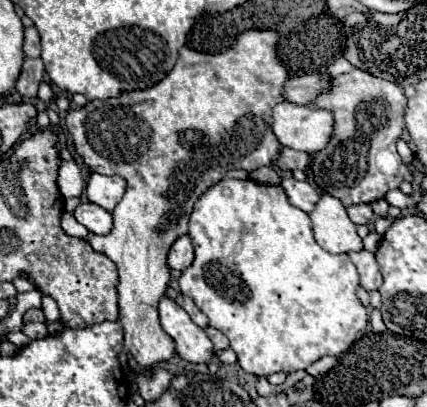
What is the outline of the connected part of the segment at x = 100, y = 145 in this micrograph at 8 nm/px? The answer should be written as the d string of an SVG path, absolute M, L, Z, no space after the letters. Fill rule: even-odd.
M247 30L243 34L239 34L239 38L235 40L235 44L225 50L223 54L201 54L201 52L195 52L191 48L181 48L179 50L179 58L173 66L173 70L161 80L157 82L155 86L151 88L145 88L145 90L133 90L133 92L121 92L117 98L109 98L109 100L91 100L87 102L87 106L83 108L77 108L77 110L69 110L67 118L65 118L65 124L67 124L67 130L69 134L73 136L73 144L75 144L75 156L87 166L89 172L99 172L99 174L117 174L121 178L125 178L127 182L127 188L125 188L125 194L119 202L119 206L113 210L113 228L109 234L93 234L89 232L87 234L87 242L89 246L95 250L95 252L101 252L105 254L119 270L119 286L117 286L117 292L119 292L119 324L123 326L123 332L125 332L125 348L129 350L129 354L145 368L151 368L153 364L161 362L161 360L169 360L173 354L175 354L175 346L173 346L173 340L169 338L169 334L161 328L159 324L159 312L157 312L157 304L159 300L165 296L167 292L167 284L171 280L169 276L169 266L167 266L167 254L169 254L169 248L173 246L173 242L187 234L187 224L189 224L189 214L195 206L195 202L211 188L215 186L217 182L221 182L225 178L225 174L233 168L245 168L247 172L253 172L261 166L269 166L275 162L277 154L279 154L279 148L281 144L277 142L275 134L271 132L271 122L273 122L273 116L271 116L271 110L275 104L279 104L283 100L283 82L287 80L287 70L281 66L281 62L277 62L277 56L275 56L275 46L277 46L277 34L273 34L271 30Z

